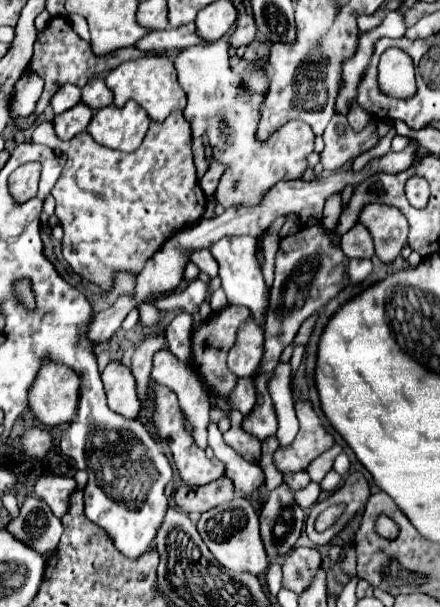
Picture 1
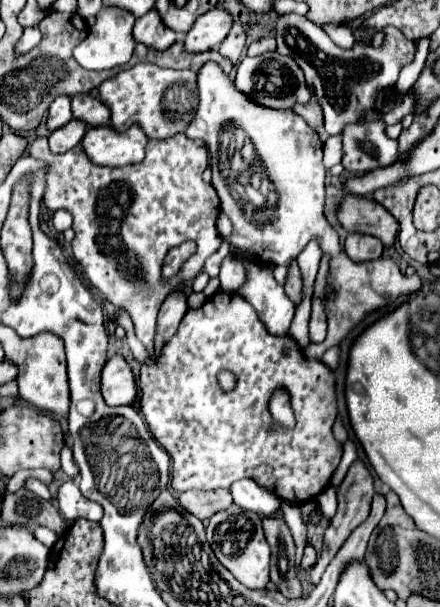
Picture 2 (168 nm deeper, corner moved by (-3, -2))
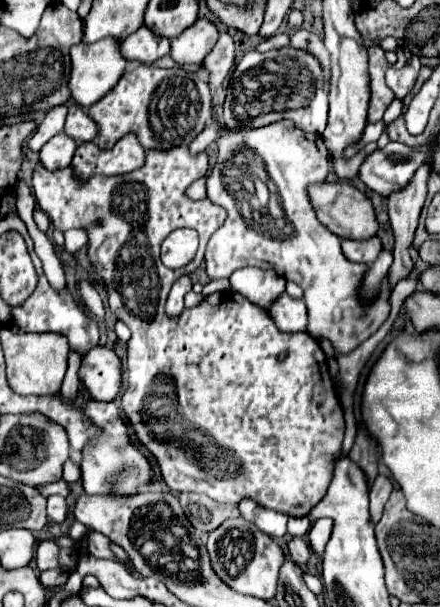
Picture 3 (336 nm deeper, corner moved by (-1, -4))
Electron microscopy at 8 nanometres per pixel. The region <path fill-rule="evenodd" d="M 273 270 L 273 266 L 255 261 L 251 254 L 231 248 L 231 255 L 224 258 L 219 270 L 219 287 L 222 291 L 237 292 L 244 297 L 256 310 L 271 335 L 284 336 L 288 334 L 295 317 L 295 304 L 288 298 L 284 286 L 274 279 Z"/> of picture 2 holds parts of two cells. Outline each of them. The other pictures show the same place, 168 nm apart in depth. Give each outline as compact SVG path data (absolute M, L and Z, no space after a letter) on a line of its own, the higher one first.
M231 248L231 256L235 256L240 260L247 270L247 280L245 284L238 288L237 293L244 297L248 303L251 303L252 308L256 310L261 321L271 335L284 336L288 334L292 320L295 317L295 304L288 298L283 285L280 285L274 279L274 267L261 261L255 261L255 258L247 252L240 252L236 248Z
M235 256L225 257L219 270L219 279L220 290L237 292L238 288L245 284L247 280L245 265Z

